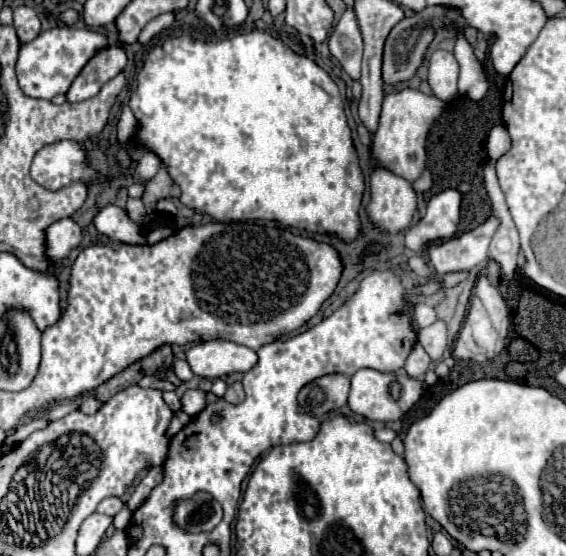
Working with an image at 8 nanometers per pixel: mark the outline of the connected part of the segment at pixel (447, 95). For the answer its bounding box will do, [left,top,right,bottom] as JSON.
[429,50,459,102]

